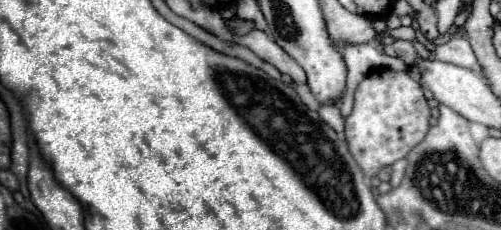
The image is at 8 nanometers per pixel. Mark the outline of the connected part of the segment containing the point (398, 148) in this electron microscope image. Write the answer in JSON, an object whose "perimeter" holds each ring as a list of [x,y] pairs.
{"perimeter":[[[375,71],[369,73],[355,89],[355,105],[345,123],[345,137],[353,159],[367,177],[379,173],[381,167],[409,155],[419,145],[429,129],[431,109],[421,85],[405,71]]]}

